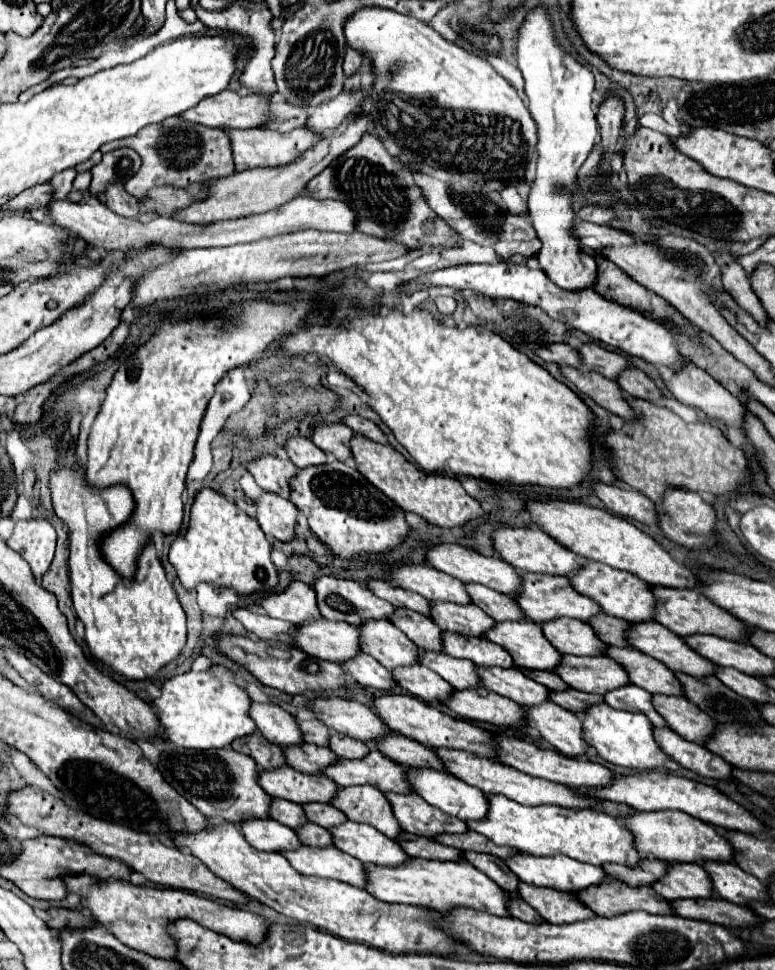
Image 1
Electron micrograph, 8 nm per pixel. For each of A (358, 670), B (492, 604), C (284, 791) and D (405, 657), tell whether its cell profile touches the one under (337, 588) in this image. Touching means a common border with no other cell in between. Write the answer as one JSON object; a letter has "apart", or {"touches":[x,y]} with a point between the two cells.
{"A":"apart","B":"apart","C":"apart","D":{"touches":[372,618]}}

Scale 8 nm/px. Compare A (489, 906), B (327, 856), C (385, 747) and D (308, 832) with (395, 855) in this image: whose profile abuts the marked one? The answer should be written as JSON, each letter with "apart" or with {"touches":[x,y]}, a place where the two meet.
{"A":{"touches":[387,865]},"B":{"touches":[349,854]},"C":"apart","D":{"touches":[332,837]}}

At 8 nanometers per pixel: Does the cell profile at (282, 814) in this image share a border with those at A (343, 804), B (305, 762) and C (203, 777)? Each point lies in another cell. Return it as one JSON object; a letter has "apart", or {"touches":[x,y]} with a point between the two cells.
{"A":"apart","B":"apart","C":{"touches":[269,808]}}

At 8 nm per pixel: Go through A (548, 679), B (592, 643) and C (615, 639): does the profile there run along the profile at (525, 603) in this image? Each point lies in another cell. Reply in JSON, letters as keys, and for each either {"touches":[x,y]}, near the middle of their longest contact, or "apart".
{"A":"apart","B":{"touches":[566,617]},"C":{"touches":[595,615]}}

